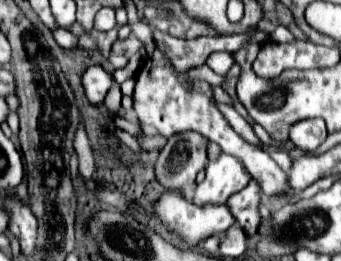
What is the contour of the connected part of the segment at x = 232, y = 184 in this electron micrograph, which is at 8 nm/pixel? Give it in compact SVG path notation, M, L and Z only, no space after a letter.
M222 154L216 162L210 162L206 166L206 178L196 184L192 202L196 206L204 204L226 204L226 200L246 188L250 180L248 170L228 154Z

